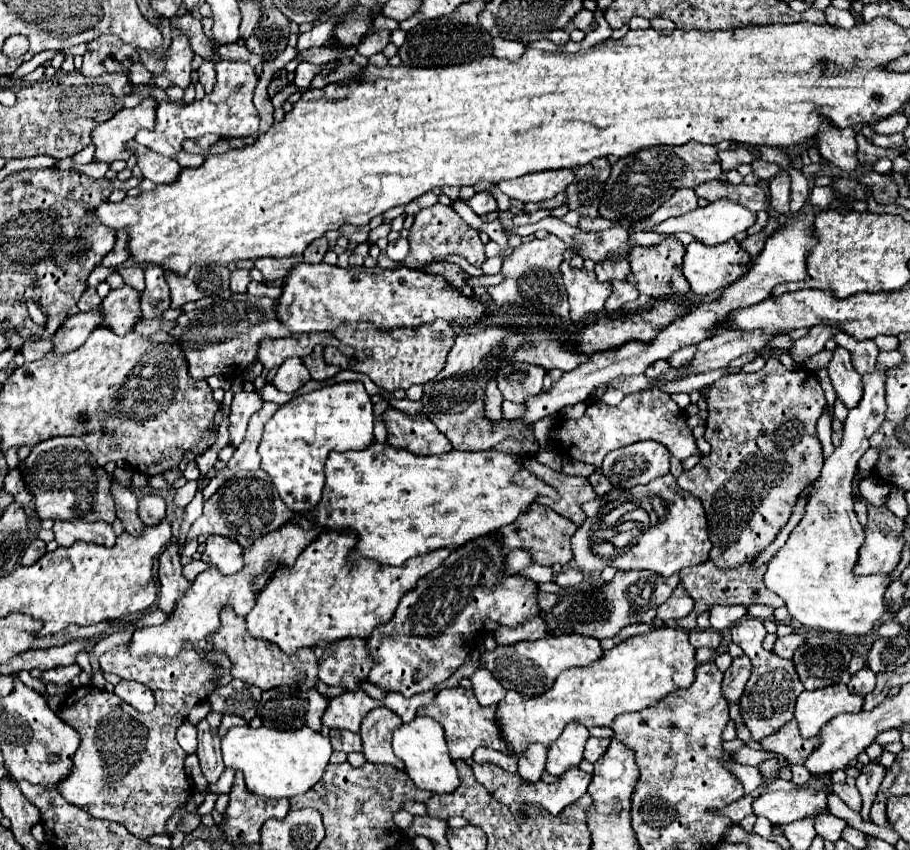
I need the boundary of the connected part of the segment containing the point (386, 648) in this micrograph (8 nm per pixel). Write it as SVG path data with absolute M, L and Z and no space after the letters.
M492 535L474 539L466 543L464 547L458 547L452 551L452 555L430 575L418 581L418 587L410 593L406 593L392 617L384 627L376 627L372 635L368 637L368 649L372 651L374 663L368 681L384 691L400 691L404 697L412 697L420 691L428 691L434 685L446 681L468 657L468 649L476 639L476 633L484 631L484 621L492 619L500 625L516 627L536 615L538 603L536 593L538 585L526 577L510 575L504 577L504 555L500 551L500 545L494 543Z

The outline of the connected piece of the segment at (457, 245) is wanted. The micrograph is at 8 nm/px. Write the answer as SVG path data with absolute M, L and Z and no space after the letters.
M440 203L416 213L414 225L408 235L408 243L410 243L410 253L404 261L400 261L400 265L408 267L408 269L422 271L426 265L434 263L434 261L442 261L448 255L460 255L474 267L480 267L486 259L484 257L484 243L480 241L478 233L470 225L466 225L452 207L446 207Z

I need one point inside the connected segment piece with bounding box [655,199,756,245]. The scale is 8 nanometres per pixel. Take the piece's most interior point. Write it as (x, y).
(722, 220)

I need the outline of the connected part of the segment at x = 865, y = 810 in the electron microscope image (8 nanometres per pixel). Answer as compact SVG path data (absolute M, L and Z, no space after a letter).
M868 763L864 765L864 769L860 771L858 779L856 779L856 787L862 795L862 809L860 809L860 815L864 821L870 821L870 807L876 799L876 793L878 793L878 787L882 783L886 775L886 767L880 765L880 763Z

